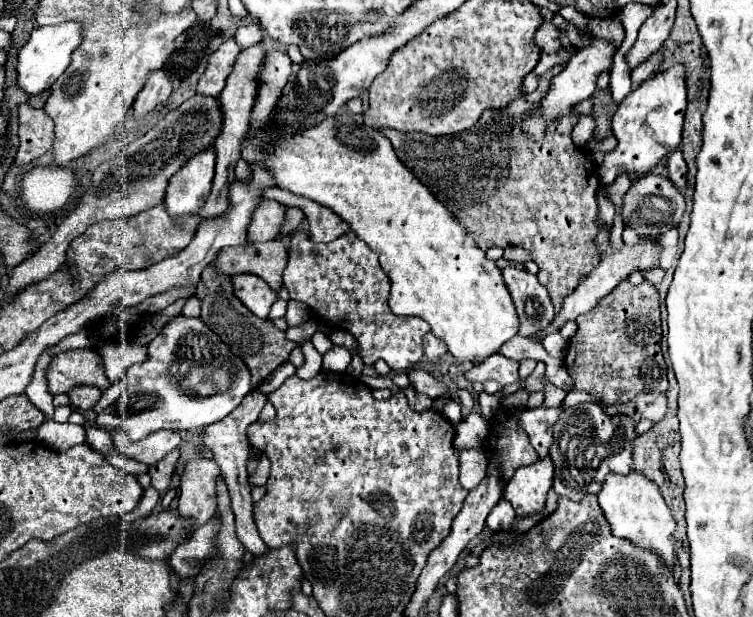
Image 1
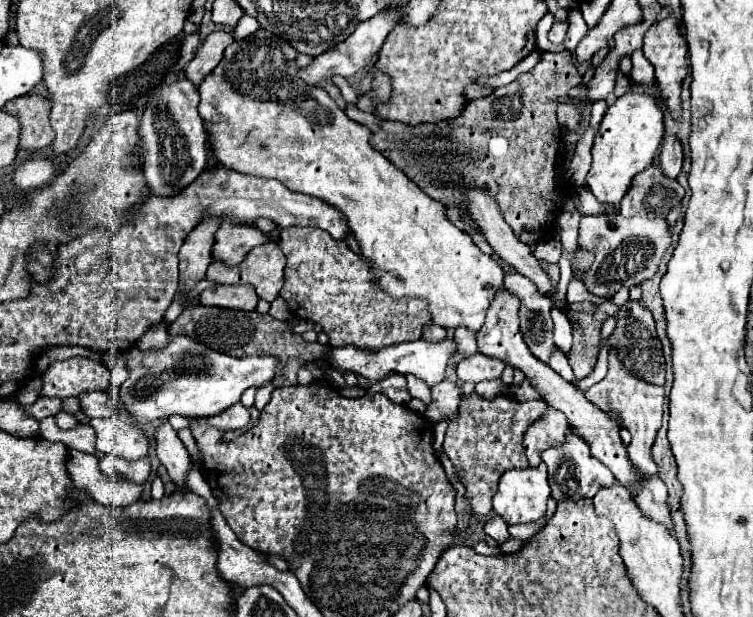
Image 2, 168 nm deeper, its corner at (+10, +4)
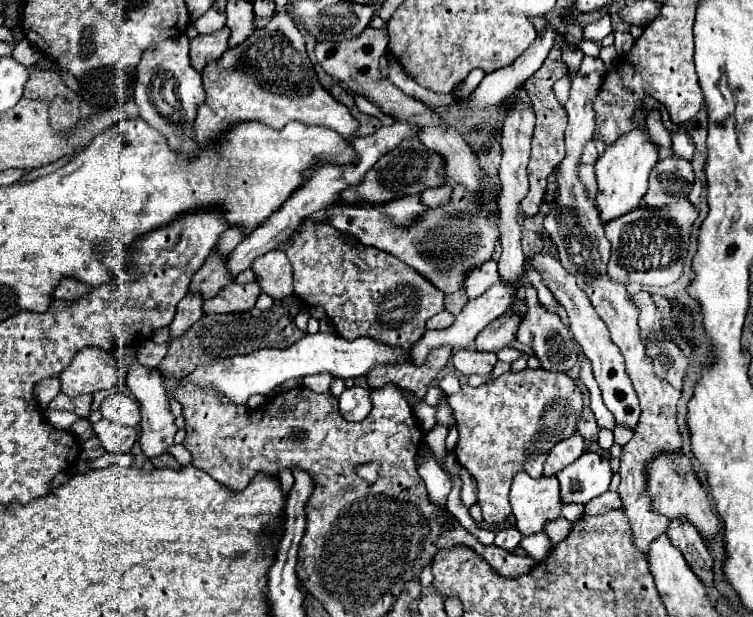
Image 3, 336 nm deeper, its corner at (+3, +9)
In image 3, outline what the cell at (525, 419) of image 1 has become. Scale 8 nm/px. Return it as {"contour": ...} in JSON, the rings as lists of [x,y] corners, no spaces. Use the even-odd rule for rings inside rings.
{"contour":[[[575,433],[573,437],[567,437],[565,441],[559,441],[549,451],[543,475],[555,475],[559,469],[563,469],[571,461],[575,461],[583,451],[585,451],[585,441],[583,441],[581,433]]]}

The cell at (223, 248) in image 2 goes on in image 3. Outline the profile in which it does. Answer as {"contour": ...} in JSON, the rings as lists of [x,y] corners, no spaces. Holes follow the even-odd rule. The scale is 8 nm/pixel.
{"contour":[[[211,251],[211,255],[205,259],[203,267],[193,275],[191,289],[199,289],[203,293],[203,297],[209,299],[209,297],[217,295],[219,289],[229,285],[233,279],[229,277],[229,269],[225,269],[225,257],[227,255]]]}

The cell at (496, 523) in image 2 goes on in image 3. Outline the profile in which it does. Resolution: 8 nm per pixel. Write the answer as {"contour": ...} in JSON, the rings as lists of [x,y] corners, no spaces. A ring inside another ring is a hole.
{"contour":[[[505,527],[497,533],[495,537],[495,545],[497,547],[503,547],[507,551],[513,551],[517,545],[519,545],[519,539],[521,539],[521,533],[517,533],[515,527]]]}

